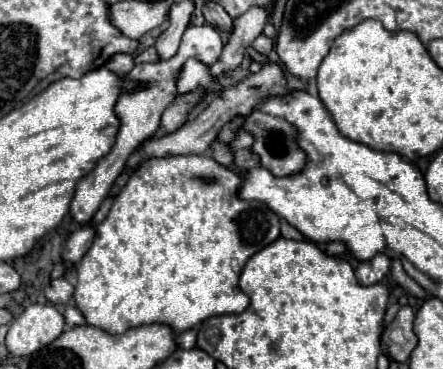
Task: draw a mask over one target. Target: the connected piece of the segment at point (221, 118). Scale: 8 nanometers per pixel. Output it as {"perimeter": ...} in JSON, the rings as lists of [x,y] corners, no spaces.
{"perimeter":[[[264,65],[258,73],[250,75],[248,79],[240,81],[238,85],[232,85],[226,89],[226,97],[214,97],[196,117],[190,117],[180,129],[176,129],[174,133],[168,133],[164,137],[158,139],[150,139],[144,145],[140,145],[130,159],[126,161],[126,169],[134,171],[138,165],[142,165],[146,159],[152,157],[168,157],[168,155],[206,155],[206,151],[210,151],[210,145],[216,141],[220,129],[230,121],[230,117],[234,115],[244,115],[250,113],[250,109],[254,109],[254,105],[258,105],[258,101],[262,101],[262,97],[266,97],[266,93],[286,93],[286,81],[282,77],[282,67],[280,65]]]}

